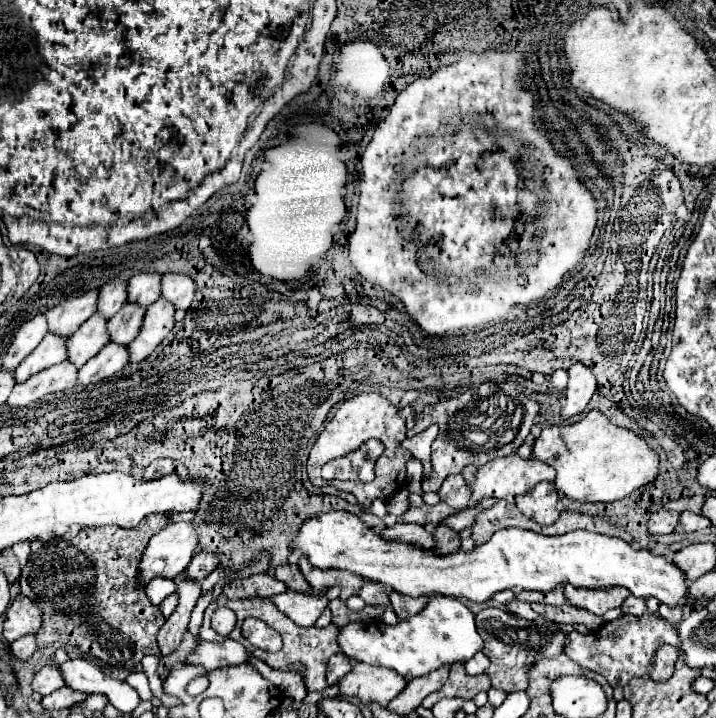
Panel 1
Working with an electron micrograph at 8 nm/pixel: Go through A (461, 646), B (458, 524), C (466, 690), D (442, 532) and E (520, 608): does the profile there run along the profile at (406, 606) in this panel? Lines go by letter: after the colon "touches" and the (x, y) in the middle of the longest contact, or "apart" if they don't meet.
A: touches (417, 614)
B: apart
C: apart
D: apart
E: apart

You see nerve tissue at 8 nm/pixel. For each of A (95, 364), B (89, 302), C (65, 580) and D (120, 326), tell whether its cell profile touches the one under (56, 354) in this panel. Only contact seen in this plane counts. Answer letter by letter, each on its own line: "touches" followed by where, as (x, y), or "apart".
A: apart
B: touches (57, 334)
C: apart
D: apart

